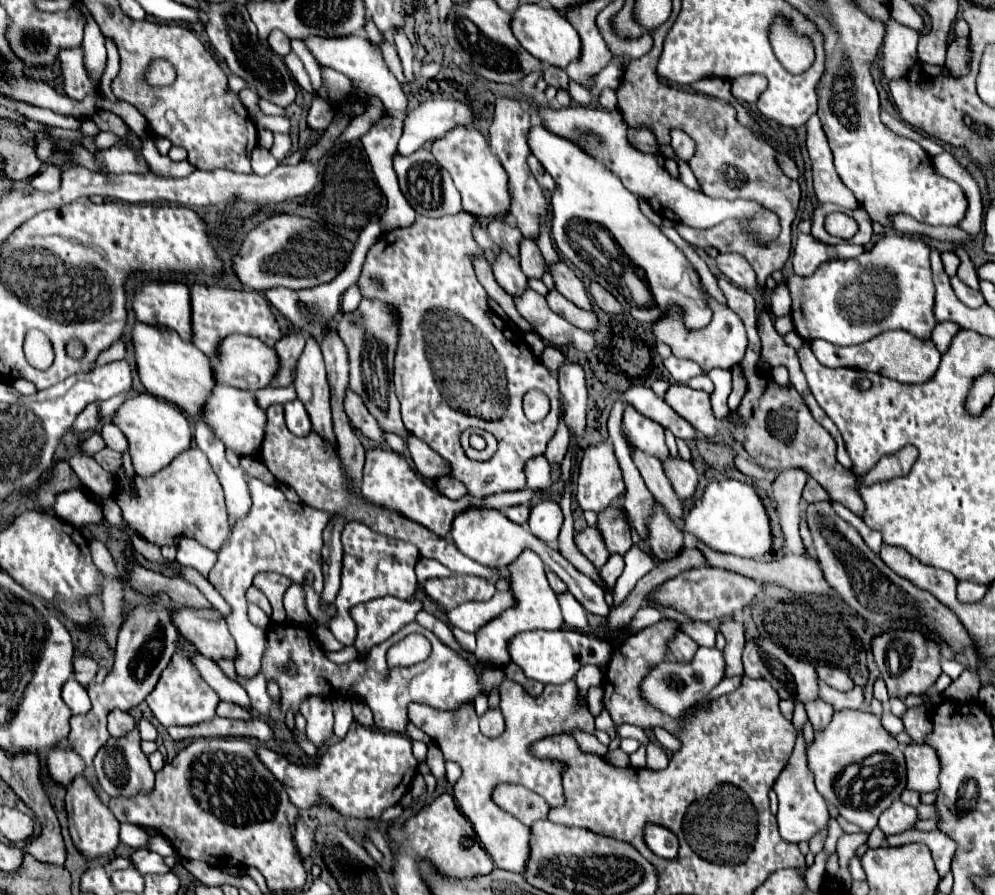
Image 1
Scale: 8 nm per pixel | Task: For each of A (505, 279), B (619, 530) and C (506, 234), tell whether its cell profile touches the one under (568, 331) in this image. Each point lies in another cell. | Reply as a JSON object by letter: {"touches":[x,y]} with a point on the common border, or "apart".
{"A":{"touches":[522,295]},"B":"apart","C":"apart"}

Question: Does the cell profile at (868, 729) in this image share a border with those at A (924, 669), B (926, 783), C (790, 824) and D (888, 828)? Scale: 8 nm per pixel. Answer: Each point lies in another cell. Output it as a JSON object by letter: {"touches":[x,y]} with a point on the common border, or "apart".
{"A":"apart","B":{"touches":[905,765]},"C":{"touches":[813,777]},"D":{"touches":[885,810]}}

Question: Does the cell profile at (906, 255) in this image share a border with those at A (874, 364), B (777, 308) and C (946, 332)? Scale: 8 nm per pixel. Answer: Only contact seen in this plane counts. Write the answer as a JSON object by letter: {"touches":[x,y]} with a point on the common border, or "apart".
{"A":{"touches":[871,338]},"B":{"touches":[789,296]},"C":{"touches":[933,330]}}

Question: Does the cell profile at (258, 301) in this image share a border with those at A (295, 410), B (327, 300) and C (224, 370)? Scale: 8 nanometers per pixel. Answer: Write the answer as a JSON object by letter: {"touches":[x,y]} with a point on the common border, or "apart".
{"A":"apart","B":{"touches":[267,300]},"C":{"touches":[242,334]}}

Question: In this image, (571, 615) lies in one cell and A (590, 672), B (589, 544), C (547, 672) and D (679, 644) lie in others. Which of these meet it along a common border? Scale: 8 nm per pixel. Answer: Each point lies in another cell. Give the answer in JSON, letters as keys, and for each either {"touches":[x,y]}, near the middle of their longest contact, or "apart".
{"A":"apart","B":"apart","C":{"touches":[574,630]},"D":"apart"}

